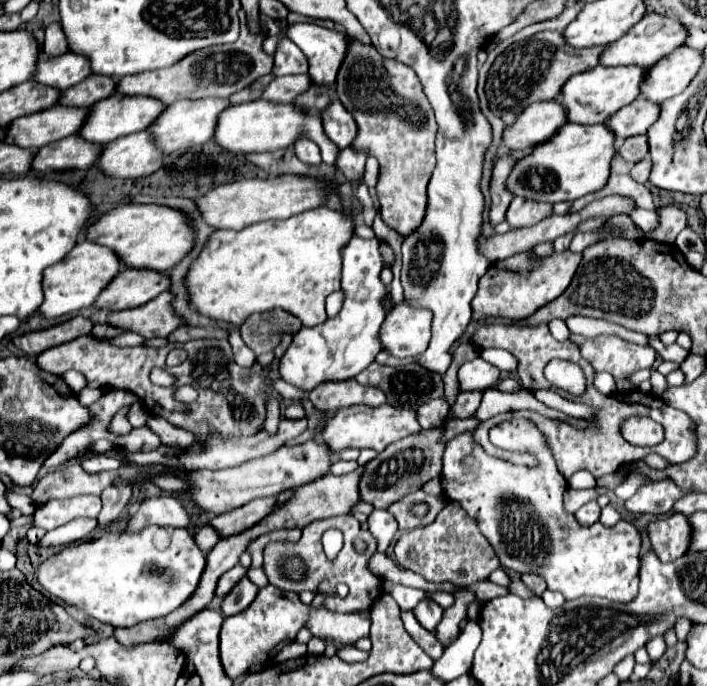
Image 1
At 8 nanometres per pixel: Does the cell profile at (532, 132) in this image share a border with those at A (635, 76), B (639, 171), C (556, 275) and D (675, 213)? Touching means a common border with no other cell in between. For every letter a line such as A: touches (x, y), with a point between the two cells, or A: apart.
A: touches (564, 108)
B: apart
C: apart
D: apart

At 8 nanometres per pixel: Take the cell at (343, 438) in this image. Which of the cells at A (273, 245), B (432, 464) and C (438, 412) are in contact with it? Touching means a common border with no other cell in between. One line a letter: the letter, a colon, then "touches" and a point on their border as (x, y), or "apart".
A: apart
B: touches (400, 439)
C: touches (417, 420)

